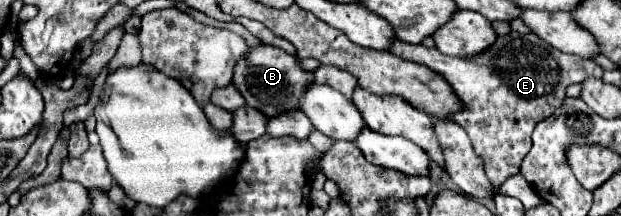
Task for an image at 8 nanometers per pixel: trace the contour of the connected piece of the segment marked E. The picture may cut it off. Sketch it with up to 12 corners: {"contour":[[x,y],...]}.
{"contour":[[509,32],[479,56],[397,40],[439,72],[455,122],[501,186],[591,60]]}

